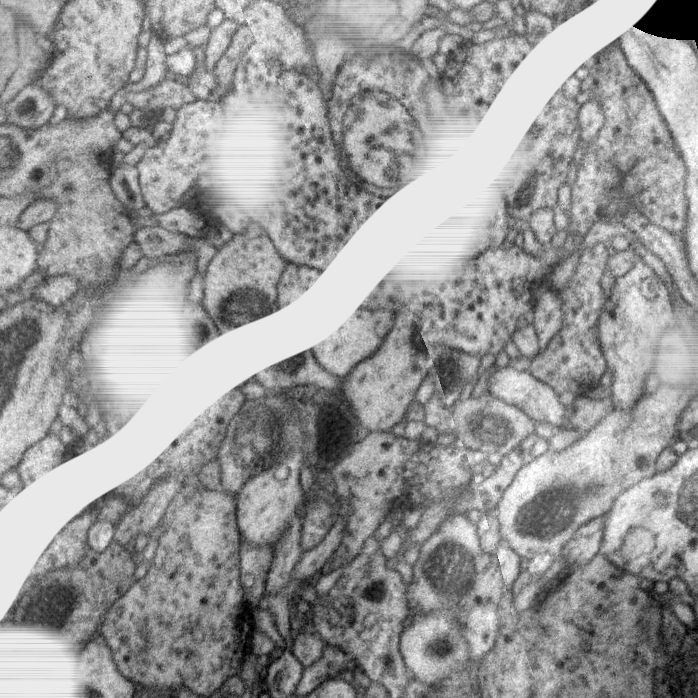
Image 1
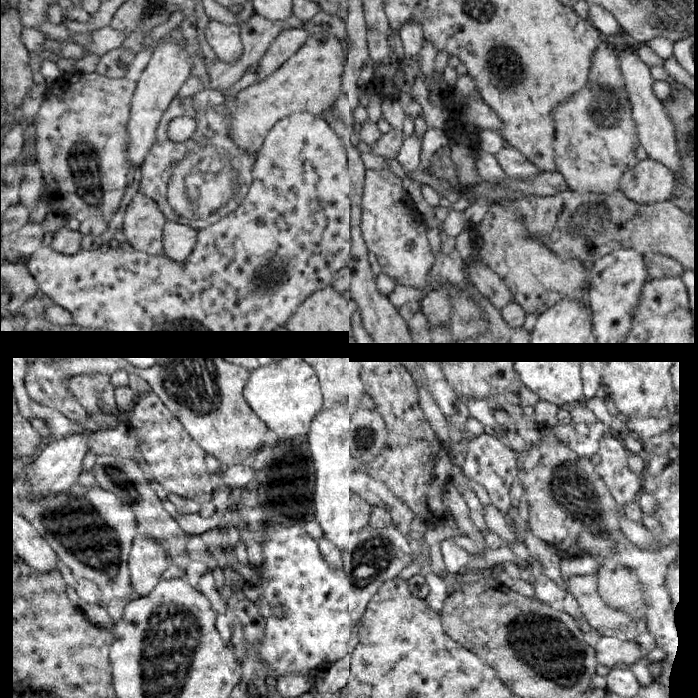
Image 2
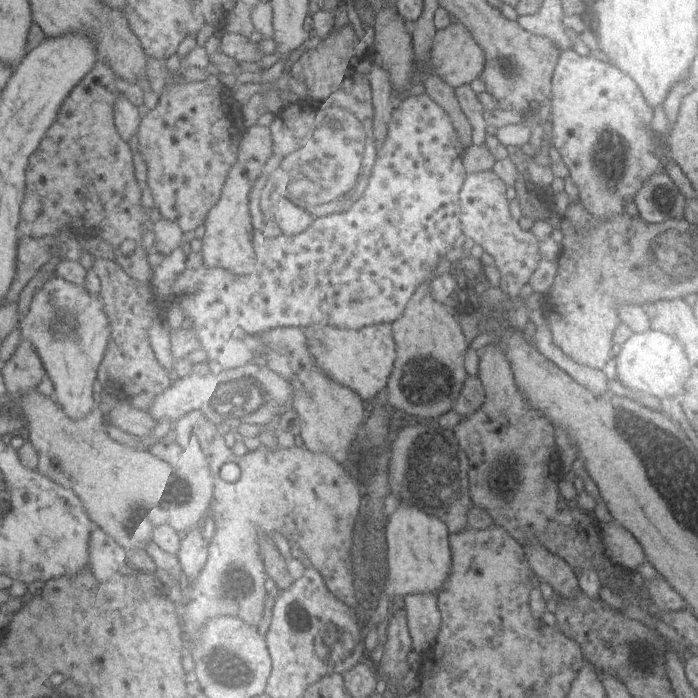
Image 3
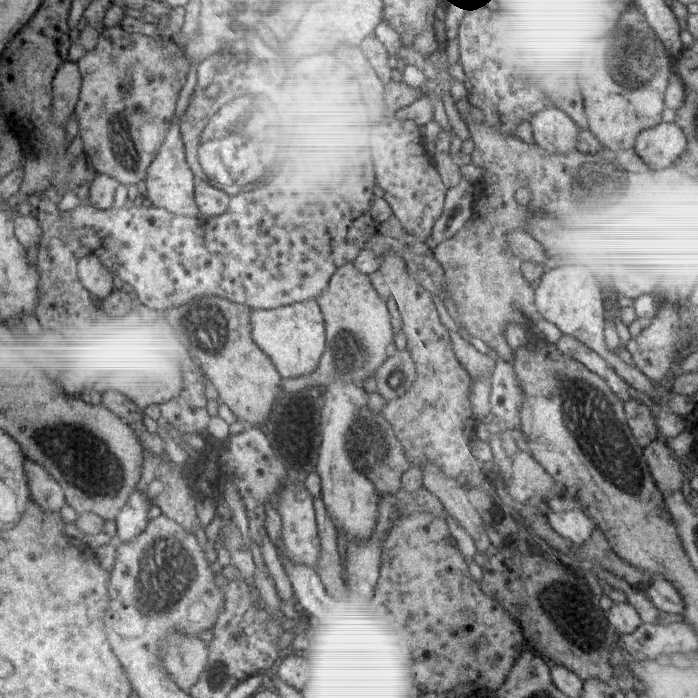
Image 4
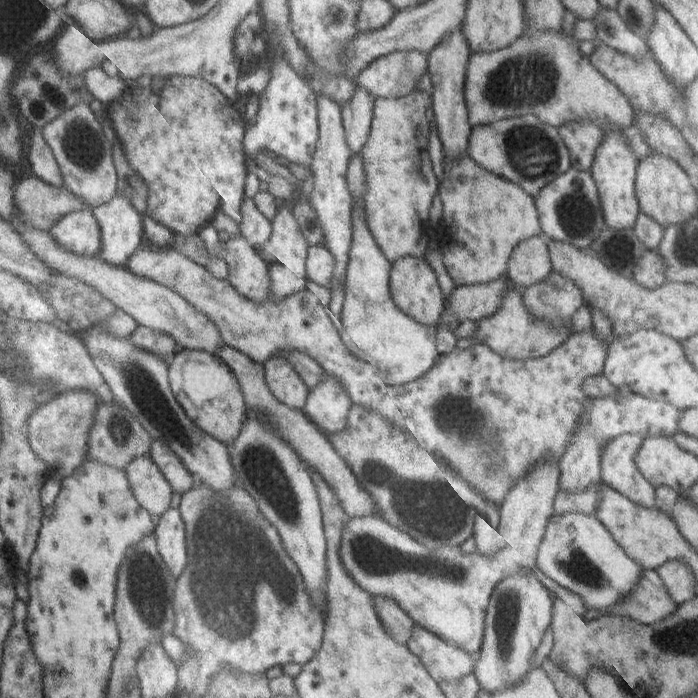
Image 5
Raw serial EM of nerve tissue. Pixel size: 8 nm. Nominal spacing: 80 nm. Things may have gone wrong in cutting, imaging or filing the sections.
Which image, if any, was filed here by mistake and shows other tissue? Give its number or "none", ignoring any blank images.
5

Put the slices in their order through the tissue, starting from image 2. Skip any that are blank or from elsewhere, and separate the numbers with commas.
2, 4, 1, 3

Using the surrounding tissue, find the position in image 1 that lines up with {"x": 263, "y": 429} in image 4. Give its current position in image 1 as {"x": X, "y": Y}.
{"x": 366, "y": 431}

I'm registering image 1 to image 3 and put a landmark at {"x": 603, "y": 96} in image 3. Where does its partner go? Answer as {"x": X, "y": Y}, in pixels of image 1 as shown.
{"x": 93, "y": 18}

